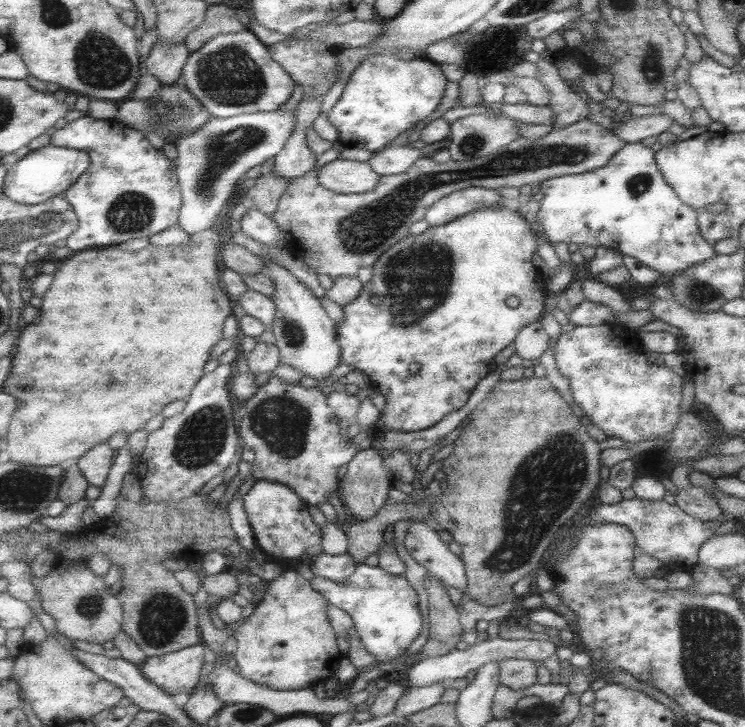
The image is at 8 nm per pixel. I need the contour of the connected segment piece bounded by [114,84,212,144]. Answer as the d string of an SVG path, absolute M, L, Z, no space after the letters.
M161 84L158 95L149 101L138 100L136 98L126 98L118 102L118 112L114 118L124 123L128 128L133 128L140 132L154 132L162 136L165 142L175 144L187 132L192 132L211 119L211 114L201 105L201 102L192 98L192 94L178 84Z

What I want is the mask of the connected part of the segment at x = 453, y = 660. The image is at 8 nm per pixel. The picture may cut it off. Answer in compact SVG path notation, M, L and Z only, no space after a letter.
M501 637L494 639L478 640L474 645L470 645L465 650L452 649L448 654L442 656L433 656L423 658L407 669L406 680L408 680L408 687L421 687L431 684L446 682L450 684L456 678L465 677L471 670L478 670L480 666L488 664L489 662L500 662L508 659L524 659L524 660L546 660L550 655L556 652L558 647L554 642L548 640L535 639L518 639L505 640Z

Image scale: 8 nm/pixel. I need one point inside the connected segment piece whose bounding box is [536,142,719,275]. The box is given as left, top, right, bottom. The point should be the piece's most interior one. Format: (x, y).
(627, 205)

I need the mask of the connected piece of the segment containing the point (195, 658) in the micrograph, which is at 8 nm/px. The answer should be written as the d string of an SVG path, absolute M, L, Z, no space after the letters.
M198 643L176 652L146 657L139 669L152 684L169 695L190 694L205 663L203 654L204 646Z

